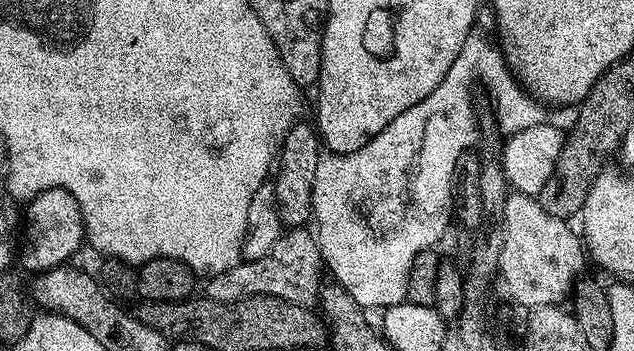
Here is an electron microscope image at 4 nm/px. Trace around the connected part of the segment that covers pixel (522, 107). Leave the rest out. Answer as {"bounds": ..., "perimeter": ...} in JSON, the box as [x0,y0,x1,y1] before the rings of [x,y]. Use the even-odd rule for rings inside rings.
{"bounds":[339,31,544,208],"perimeter":[[[472,31],[468,36],[465,46],[461,46],[461,54],[453,58],[449,74],[441,78],[441,86],[437,86],[433,94],[417,102],[417,106],[409,106],[405,114],[397,114],[397,118],[393,118],[395,124],[389,122],[389,126],[385,126],[381,134],[371,139],[362,152],[352,152],[347,157],[347,164],[339,164],[339,168],[367,168],[371,152],[387,152],[387,156],[399,156],[403,164],[411,164],[411,176],[415,176],[415,192],[419,192],[419,200],[431,208],[431,200],[435,200],[431,192],[443,192],[443,188],[451,188],[457,158],[476,147],[474,144],[479,136],[479,124],[475,121],[475,104],[471,101],[471,87],[475,80],[483,80],[484,86],[491,91],[495,99],[495,116],[499,119],[499,128],[503,134],[520,132],[529,126],[544,123],[544,105],[524,92],[522,84],[507,67],[502,47],[479,31]]]}

